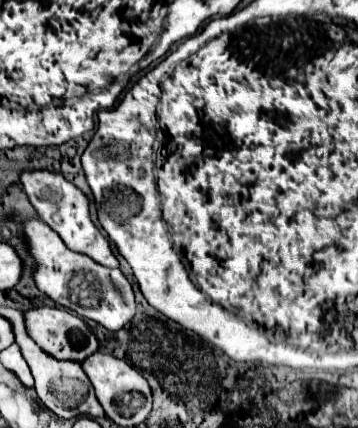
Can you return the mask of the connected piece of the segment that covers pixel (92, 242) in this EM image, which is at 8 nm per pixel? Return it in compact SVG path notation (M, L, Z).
M48 169L22 171L20 183L22 183L22 189L28 195L32 207L36 209L38 217L44 219L72 251L80 251L80 253L92 257L96 263L102 263L104 267L120 267L118 259L112 255L108 239L98 231L98 227L90 219L88 197L74 183L66 181L60 173L52 173Z

